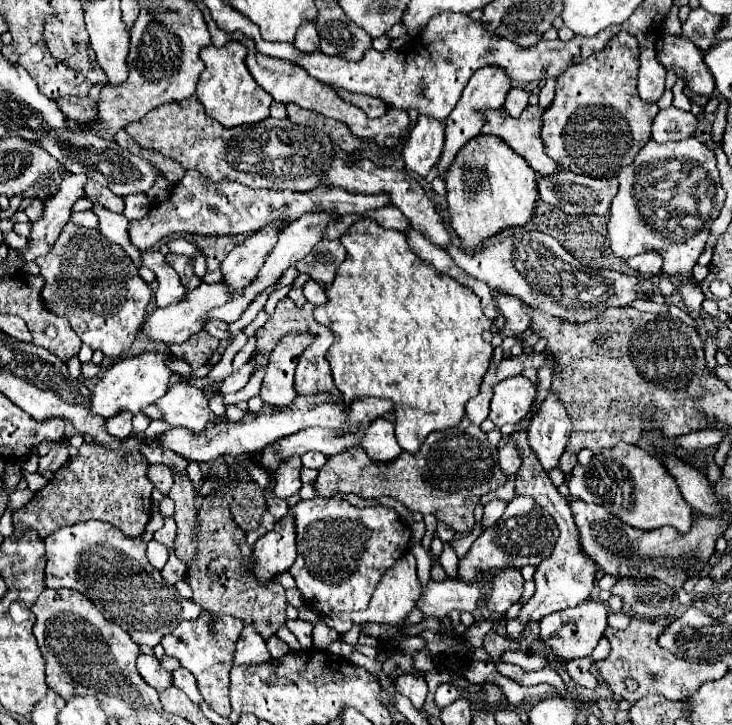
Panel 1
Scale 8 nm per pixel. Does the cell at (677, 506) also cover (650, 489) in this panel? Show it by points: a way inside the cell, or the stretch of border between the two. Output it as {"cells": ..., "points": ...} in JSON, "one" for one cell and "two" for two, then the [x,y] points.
{"cells":"one","points":[[664,502]]}

